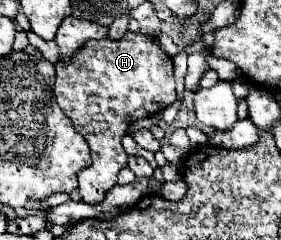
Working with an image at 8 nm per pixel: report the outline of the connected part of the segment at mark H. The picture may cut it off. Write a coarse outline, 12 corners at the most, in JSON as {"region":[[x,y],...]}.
{"region":[[140,32],[84,42],[54,96],[86,138],[96,204],[126,166],[130,120],[176,100],[172,58]]}

